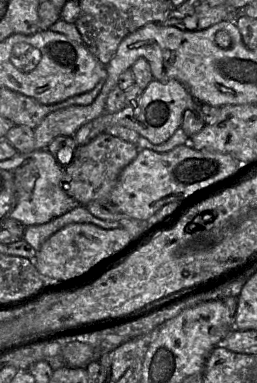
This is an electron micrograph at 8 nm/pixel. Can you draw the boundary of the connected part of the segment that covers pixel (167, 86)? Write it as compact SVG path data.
M152 79L141 96L116 113L103 113L96 119L80 127L71 137L76 146L88 144L107 127L122 125L136 131L154 145L165 143L181 126L183 115L187 109L194 106L194 99L185 86L176 80L160 82Z

